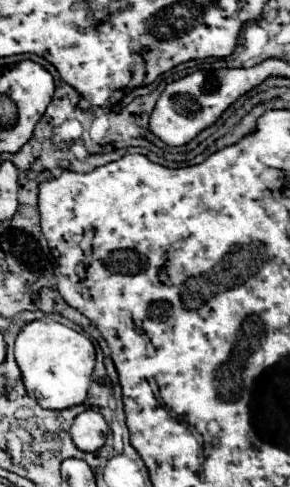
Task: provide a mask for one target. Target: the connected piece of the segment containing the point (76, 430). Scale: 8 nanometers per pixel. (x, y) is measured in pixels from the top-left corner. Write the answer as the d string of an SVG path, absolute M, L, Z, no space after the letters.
M88 409L74 419L70 437L80 451L98 451L106 443L108 425L100 413Z

